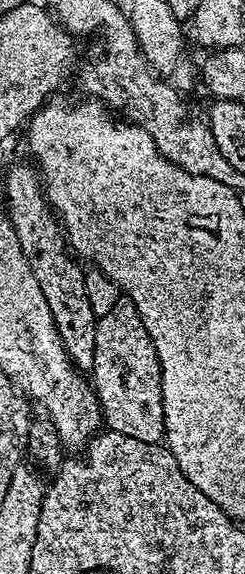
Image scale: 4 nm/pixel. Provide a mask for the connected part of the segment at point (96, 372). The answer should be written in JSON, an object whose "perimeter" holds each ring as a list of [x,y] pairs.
{"perimeter":[[[121,299],[108,310],[108,314],[97,317],[96,350],[94,361],[89,370],[92,377],[94,393],[98,395],[98,405],[102,408],[102,419],[105,427],[116,434],[124,434],[128,438],[136,438],[136,442],[162,444],[166,427],[164,426],[164,398],[162,397],[162,371],[160,358],[156,354],[156,346],[144,330],[144,322],[136,310],[136,306],[128,299]]]}

